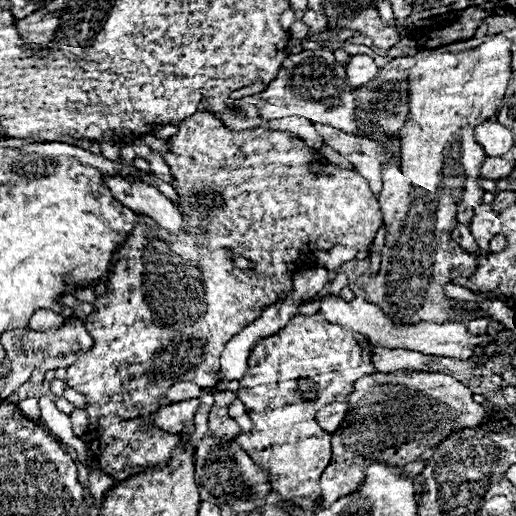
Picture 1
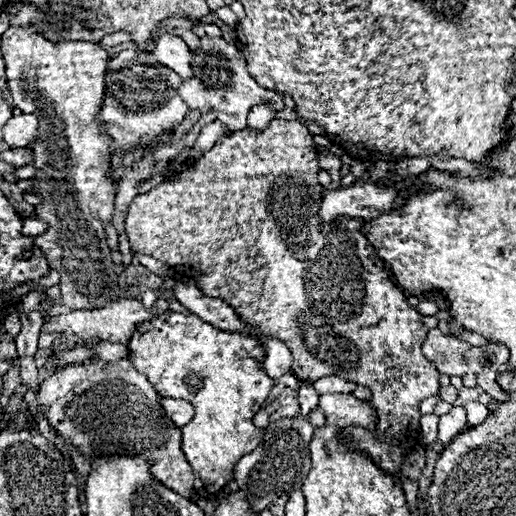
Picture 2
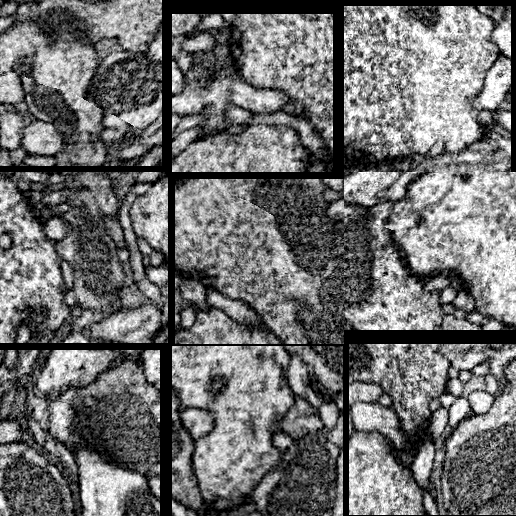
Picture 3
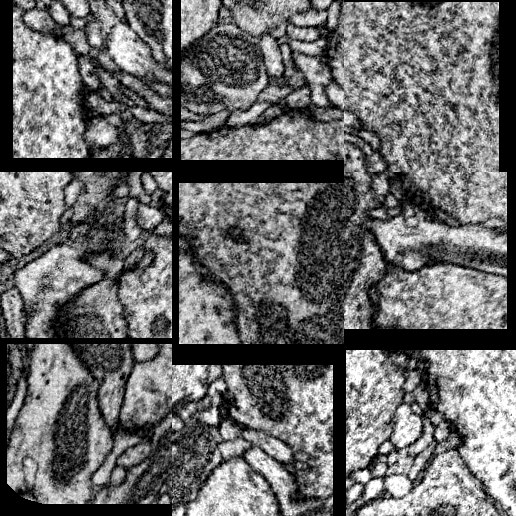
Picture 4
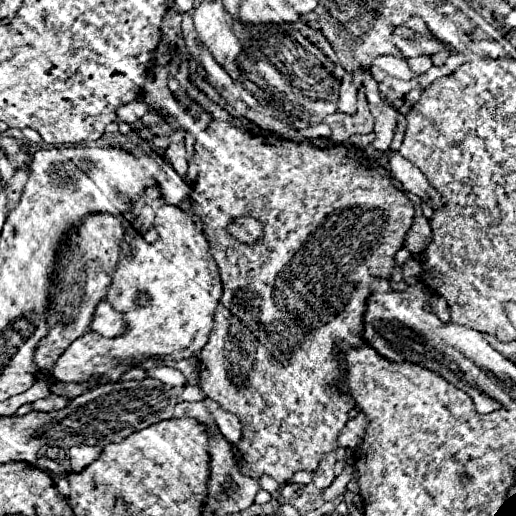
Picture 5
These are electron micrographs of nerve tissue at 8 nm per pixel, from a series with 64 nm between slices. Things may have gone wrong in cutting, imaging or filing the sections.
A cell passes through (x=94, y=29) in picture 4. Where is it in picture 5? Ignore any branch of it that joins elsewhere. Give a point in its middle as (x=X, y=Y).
(x=184, y=1)

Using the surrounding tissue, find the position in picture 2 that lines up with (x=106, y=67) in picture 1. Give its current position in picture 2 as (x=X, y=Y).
(x=387, y=76)

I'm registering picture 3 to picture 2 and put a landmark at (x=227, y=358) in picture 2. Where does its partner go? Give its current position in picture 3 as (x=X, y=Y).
(x=251, y=363)

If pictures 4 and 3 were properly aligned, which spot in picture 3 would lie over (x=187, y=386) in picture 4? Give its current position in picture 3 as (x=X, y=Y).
(x=272, y=394)

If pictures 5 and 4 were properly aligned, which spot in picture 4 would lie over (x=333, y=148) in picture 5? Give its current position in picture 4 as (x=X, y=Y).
(x=281, y=114)

